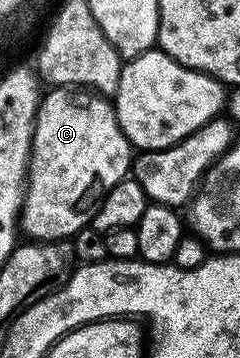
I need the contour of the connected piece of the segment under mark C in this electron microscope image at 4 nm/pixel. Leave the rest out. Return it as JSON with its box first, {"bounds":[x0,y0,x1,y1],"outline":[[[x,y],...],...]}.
{"bounds":[21,88,132,242],"outline":[[[86,88],[47,89],[38,104],[38,115],[34,121],[26,196],[22,200],[21,233],[27,239],[40,242],[73,239],[76,232],[91,225],[94,211],[106,191],[116,188],[116,184],[127,178],[131,170],[132,147],[120,128],[114,103],[109,97]]]}

